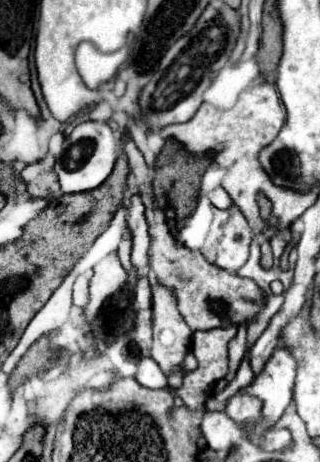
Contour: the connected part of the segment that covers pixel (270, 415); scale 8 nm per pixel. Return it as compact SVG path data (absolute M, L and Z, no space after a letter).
M278 349L270 363L266 365L264 373L256 377L256 381L246 387L250 395L256 395L262 399L262 417L266 425L276 423L288 403L292 401L292 387L296 377L296 361L290 357L290 351Z

